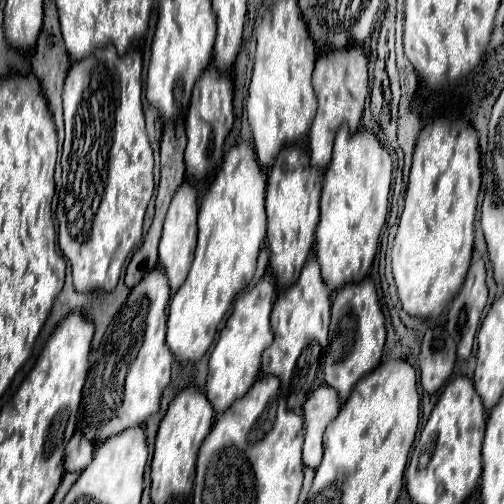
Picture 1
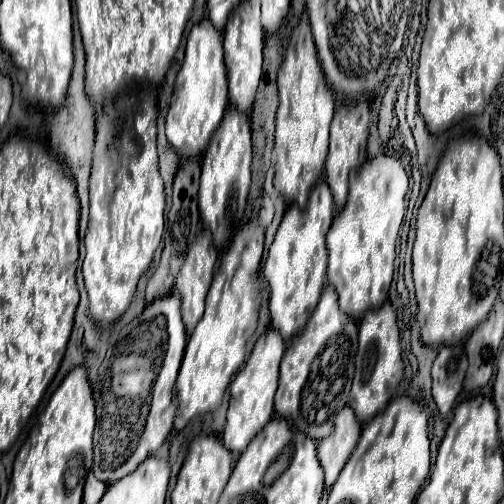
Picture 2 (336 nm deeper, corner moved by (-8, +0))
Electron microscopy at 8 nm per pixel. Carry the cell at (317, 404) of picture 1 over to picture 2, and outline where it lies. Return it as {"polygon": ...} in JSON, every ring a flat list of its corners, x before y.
{"polygon":[[348,405,344,409,340,409,332,417,332,421,334,421,334,427,332,427,330,435,326,435,318,441,318,459,320,459,324,475,326,475,326,487,334,485,338,473,342,471,344,463,348,461,348,455,356,447,360,431,362,431,352,407,348,407]]}

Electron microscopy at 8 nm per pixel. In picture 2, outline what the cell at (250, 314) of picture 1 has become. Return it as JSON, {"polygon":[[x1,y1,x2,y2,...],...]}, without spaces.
{"polygon":[[272,327,266,329,258,341,254,343,254,349,244,363,244,367,234,375,228,393,230,393,230,403,228,403,228,413,226,413,226,427,224,427,224,443,230,451,234,451,234,457,244,451,244,447,250,443,252,435,260,431,268,419,274,415,274,393,278,387,278,365,284,355,286,343,276,333]]}

